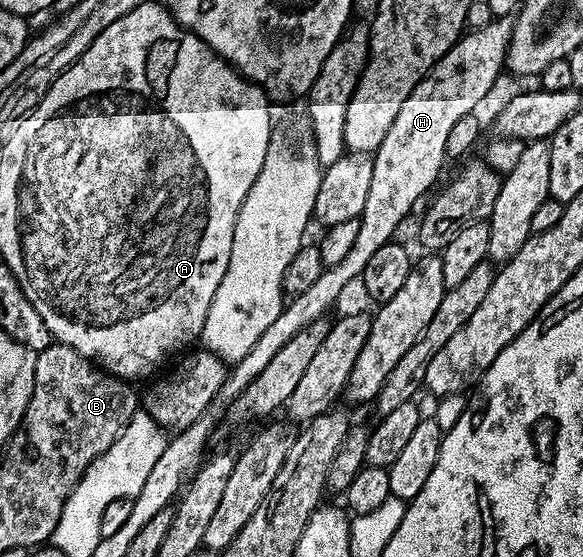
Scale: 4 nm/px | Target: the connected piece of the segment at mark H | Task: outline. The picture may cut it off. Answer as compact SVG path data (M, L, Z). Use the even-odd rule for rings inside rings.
M494 17L485 27L472 29L459 38L449 51L431 68L425 79L414 87L400 113L397 114L381 146L374 152L373 177L369 186L368 201L359 216L359 226L353 247L345 254L344 261L323 270L311 289L292 297L273 325L261 334L245 358L230 369L220 392L227 402L243 392L245 386L257 378L270 359L297 331L328 315L329 308L338 300L343 290L362 275L374 251L390 243L397 226L412 210L415 202L436 182L442 164L446 163L446 139L458 119L472 115L492 90L501 70L504 71L508 44L512 40L514 17Z

